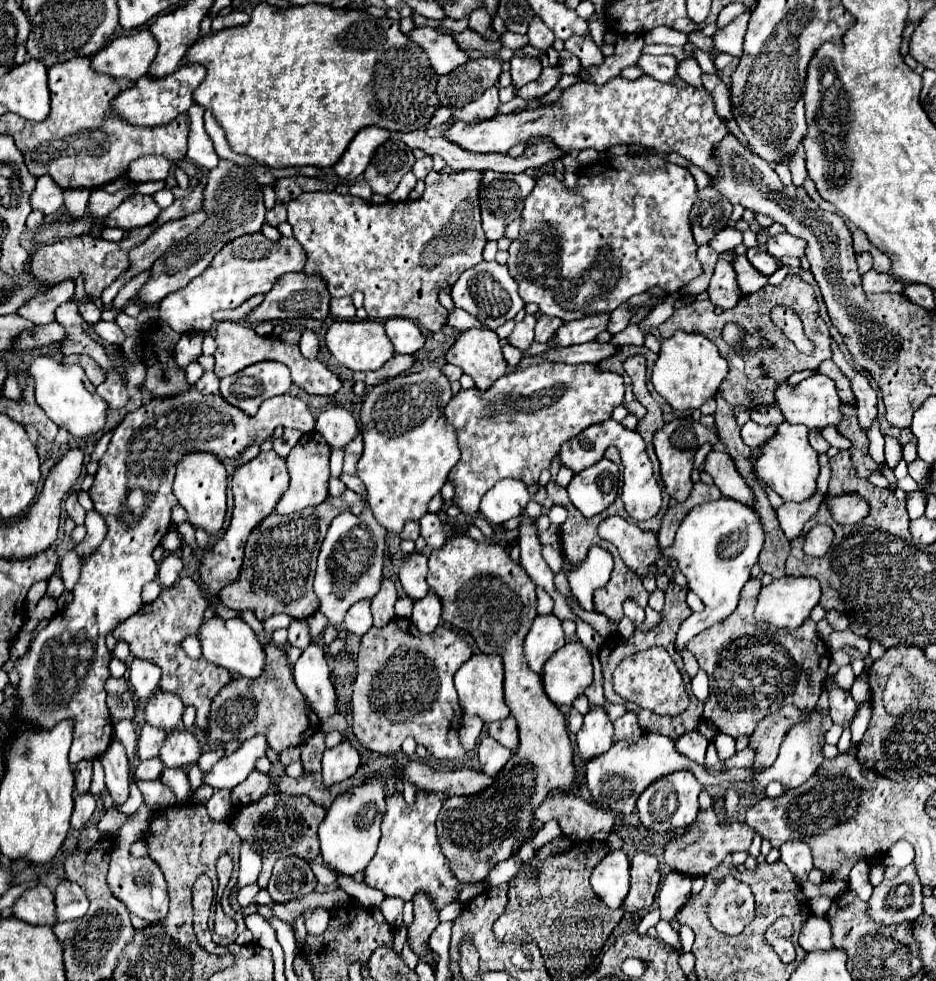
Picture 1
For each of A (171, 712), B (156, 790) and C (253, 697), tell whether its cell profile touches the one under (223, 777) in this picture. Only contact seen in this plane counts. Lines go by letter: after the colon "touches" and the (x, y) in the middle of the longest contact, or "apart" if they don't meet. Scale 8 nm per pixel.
A: apart
B: apart
C: touches (256, 734)

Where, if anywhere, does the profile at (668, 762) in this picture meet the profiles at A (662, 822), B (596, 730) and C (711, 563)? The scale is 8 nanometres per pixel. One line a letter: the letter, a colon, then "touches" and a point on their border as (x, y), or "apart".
A: touches (668, 774)
B: touches (601, 753)
C: apart

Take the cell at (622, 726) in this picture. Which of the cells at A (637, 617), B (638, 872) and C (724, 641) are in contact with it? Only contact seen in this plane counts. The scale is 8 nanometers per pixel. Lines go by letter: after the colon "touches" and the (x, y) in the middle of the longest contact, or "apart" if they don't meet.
A: apart
B: apart
C: apart

